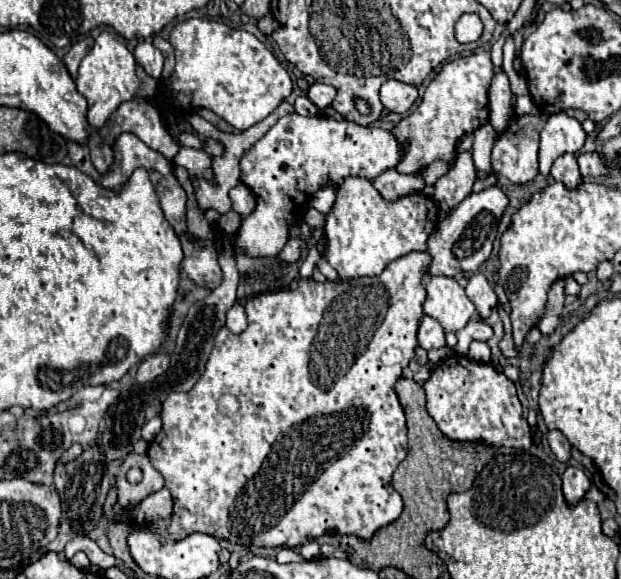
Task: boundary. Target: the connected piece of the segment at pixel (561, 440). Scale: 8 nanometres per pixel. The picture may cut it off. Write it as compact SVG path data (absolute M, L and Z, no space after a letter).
M549 430L547 442L549 442L549 448L551 448L551 452L555 454L555 458L557 458L559 462L567 462L567 460L571 458L571 444L569 444L569 440L563 436L563 432L559 432L559 430Z

